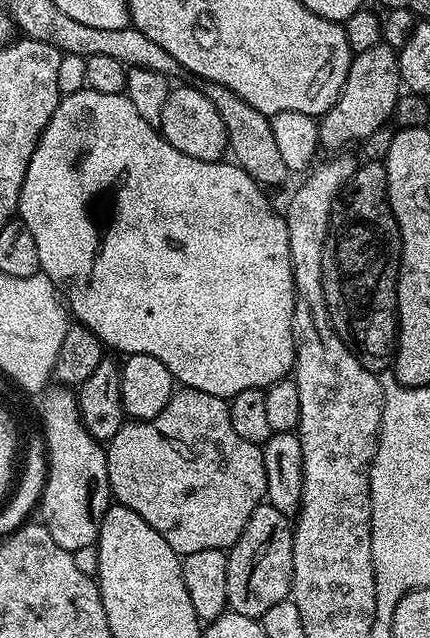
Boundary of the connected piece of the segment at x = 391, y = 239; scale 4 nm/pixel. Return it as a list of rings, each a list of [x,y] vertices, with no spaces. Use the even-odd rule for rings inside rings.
[[[381,161],[366,162],[363,166],[361,163],[334,203],[334,212],[330,216],[330,231],[324,244],[322,261],[322,291],[334,331],[354,353],[356,360],[360,360],[364,368],[375,372],[389,371],[396,353],[398,269],[401,263],[402,237],[388,200],[385,165]]]

